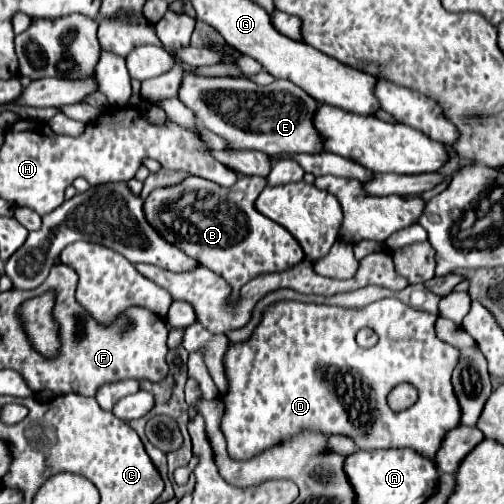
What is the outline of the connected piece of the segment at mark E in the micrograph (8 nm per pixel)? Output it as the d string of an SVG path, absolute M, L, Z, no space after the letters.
M185 74L179 100L193 110L195 118L205 124L205 128L223 136L229 142L229 148L261 150L269 156L325 152L323 136L313 126L313 116L321 104L289 80L275 80L269 86L259 86L245 78Z

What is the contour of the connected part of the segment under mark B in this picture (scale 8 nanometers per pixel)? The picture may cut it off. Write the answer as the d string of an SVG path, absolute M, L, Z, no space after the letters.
M187 176L179 184L155 188L147 196L143 212L151 228L169 244L223 276L233 290L239 290L261 274L283 272L303 260L299 242L283 226L255 210L255 200L265 186L267 178L261 176L241 176L229 190L209 180Z

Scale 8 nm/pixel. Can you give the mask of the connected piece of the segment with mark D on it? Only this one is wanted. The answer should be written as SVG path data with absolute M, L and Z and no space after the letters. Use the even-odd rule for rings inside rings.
M385 298L385 300L379 300L379 302L373 302L369 304L365 310L341 310L341 308L335 308L335 306L317 306L317 304L301 304L301 302L279 302L275 306L271 306L261 324L255 328L253 336L249 342L243 342L243 344L231 344L227 354L225 354L225 370L227 370L227 378L229 378L229 390L227 394L223 396L225 400L225 418L221 422L221 428L225 430L225 438L229 438L229 454L233 454L233 458L251 458L253 454L265 450L265 446L271 446L271 444L277 444L285 438L291 438L293 434L297 434L297 430L303 430L303 428L309 428L309 430L321 430L323 434L345 434L349 438L355 440L357 448L361 450L379 450L379 448L413 448L417 450L419 454L423 456L429 456L433 458L437 454L437 450L441 448L441 442L445 438L445 434L449 430L453 430L459 420L461 420L461 408L459 408L459 402L453 394L453 386L451 386L451 372L457 364L457 350L445 342L441 342L437 336L435 336L435 320L437 316L435 314L429 314L429 312L423 312L423 310L417 310L417 308L411 308L407 304L403 304L401 300L397 298ZM361 328L371 328L377 332L379 336L379 342L373 346L373 348L361 348L357 346L355 342L355 334L361 330ZM397 384L413 384L419 392L419 398L417 402L403 410L403 412L393 412L389 406L387 406L387 394L397 386Z

